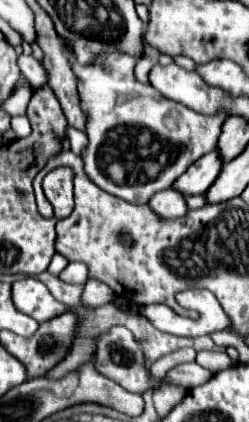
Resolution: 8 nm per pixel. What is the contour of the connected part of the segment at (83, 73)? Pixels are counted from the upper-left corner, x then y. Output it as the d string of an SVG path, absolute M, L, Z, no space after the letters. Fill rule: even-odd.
M63 42L63 50L67 54L73 74L77 76L79 100L81 100L81 108L87 116L87 126L85 126L87 146L81 154L81 158L85 162L85 174L101 190L105 190L117 198L123 198L131 204L141 204L141 198L143 198L143 204L145 204L145 202L149 202L149 198L155 192L169 188L195 160L199 160L203 154L217 148L217 138L221 134L221 122L225 122L225 118L229 118L229 114L221 112L221 114L205 116L179 102L173 102L173 100L161 96L149 84L141 84L141 82L137 84L137 78L133 74L135 58L125 52L105 52L105 54L99 54L93 60L93 64L83 66L75 60L75 54L71 52L69 42Z

